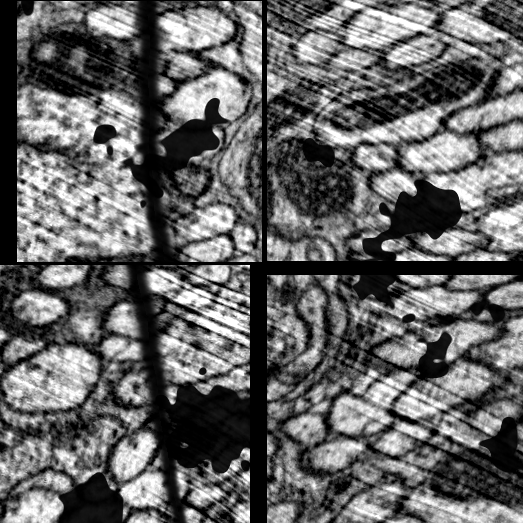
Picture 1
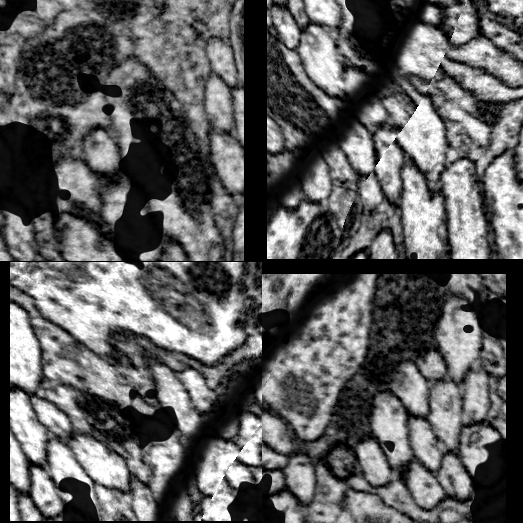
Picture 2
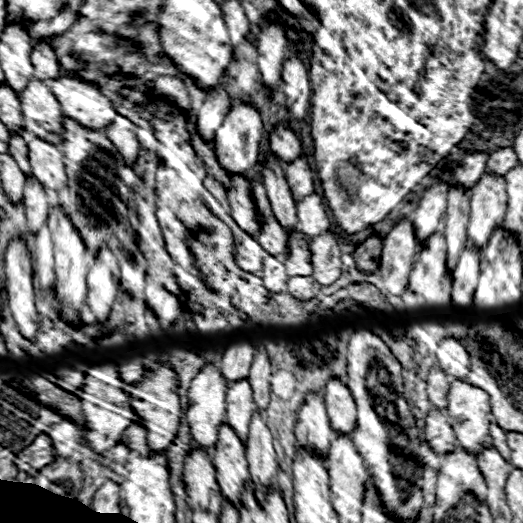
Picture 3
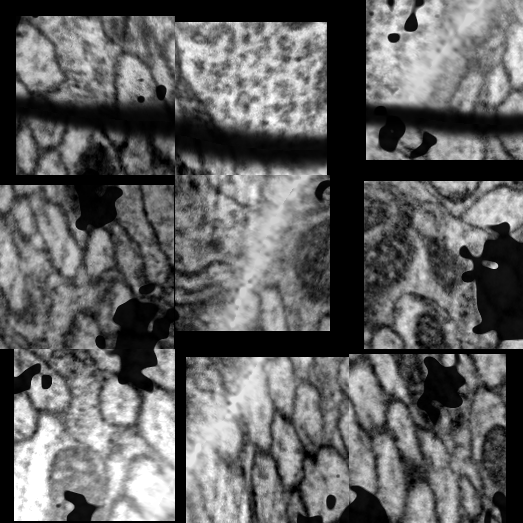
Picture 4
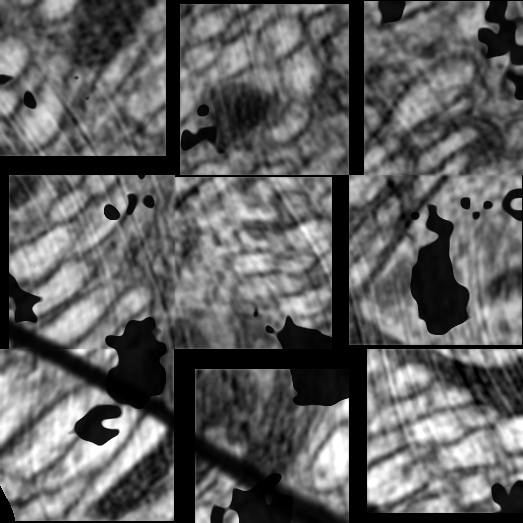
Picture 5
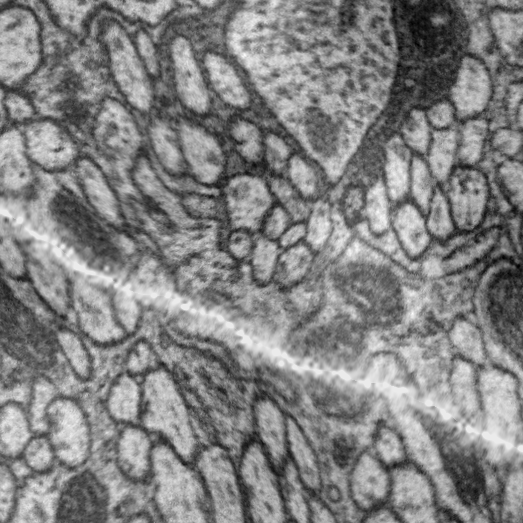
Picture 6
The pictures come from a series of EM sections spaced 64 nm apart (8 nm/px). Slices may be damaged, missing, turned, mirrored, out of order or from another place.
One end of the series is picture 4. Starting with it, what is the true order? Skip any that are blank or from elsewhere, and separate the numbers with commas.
4, 1, 3, 5, 6, 2

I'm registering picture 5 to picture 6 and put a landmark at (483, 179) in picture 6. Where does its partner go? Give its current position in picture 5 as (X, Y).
(411, 489)

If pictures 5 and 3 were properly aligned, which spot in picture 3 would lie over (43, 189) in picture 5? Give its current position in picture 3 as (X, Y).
(36, 387)

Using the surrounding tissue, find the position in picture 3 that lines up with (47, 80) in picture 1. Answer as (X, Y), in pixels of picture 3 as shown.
(491, 80)

